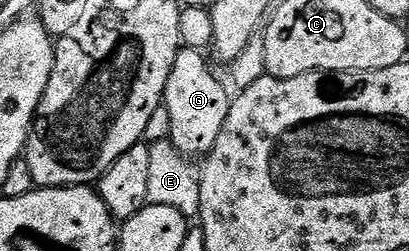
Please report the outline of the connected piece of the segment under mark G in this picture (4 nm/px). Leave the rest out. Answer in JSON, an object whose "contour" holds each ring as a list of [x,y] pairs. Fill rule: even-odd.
{"contour":[[[181,46],[178,57],[174,57],[174,69],[170,69],[170,81],[166,81],[162,105],[170,113],[168,139],[185,157],[208,155],[222,133],[222,125],[226,125],[226,113],[230,113],[232,99],[228,95],[229,88],[220,84],[211,66],[213,64],[205,52]]]}

